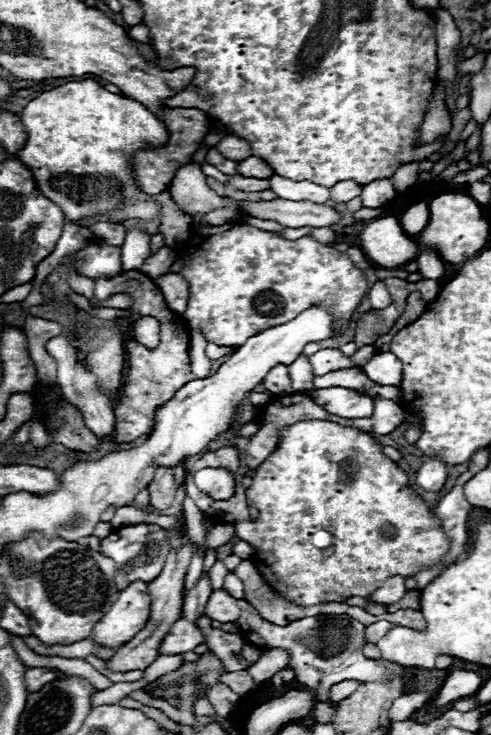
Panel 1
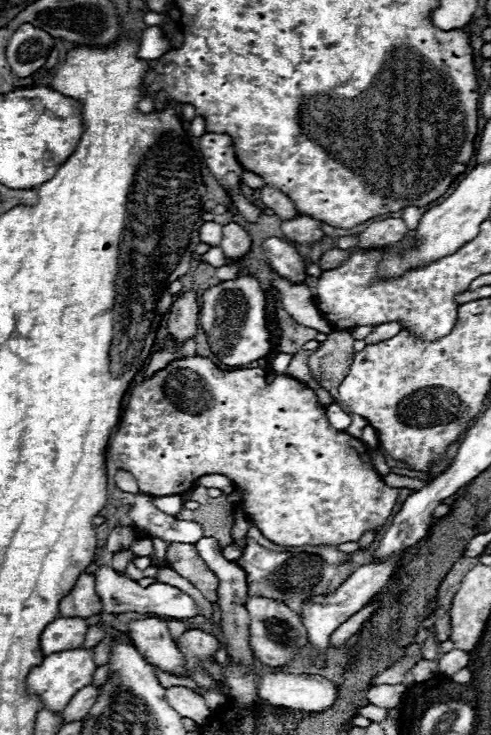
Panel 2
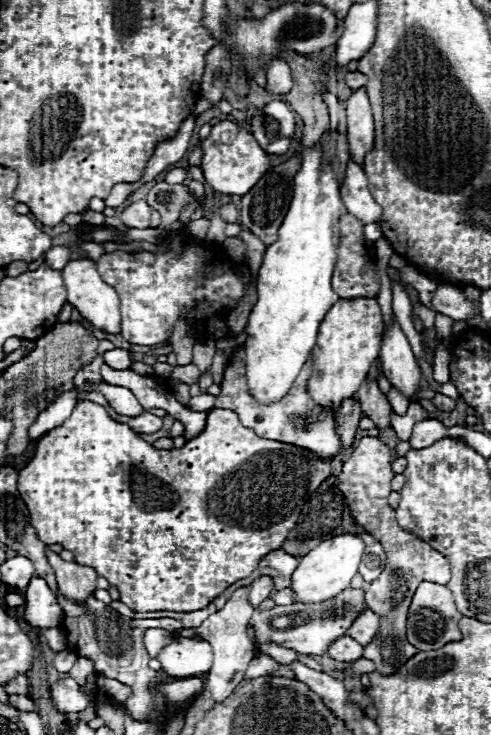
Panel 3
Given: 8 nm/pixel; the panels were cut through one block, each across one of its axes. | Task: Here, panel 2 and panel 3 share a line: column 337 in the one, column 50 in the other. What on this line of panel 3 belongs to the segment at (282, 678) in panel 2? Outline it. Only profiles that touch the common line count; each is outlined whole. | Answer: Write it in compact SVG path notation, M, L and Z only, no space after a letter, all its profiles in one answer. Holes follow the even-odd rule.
M72 678L56 680L50 686L50 696L52 696L52 702L54 702L56 710L60 710L64 714L82 712L90 704L88 698L82 694L80 686Z

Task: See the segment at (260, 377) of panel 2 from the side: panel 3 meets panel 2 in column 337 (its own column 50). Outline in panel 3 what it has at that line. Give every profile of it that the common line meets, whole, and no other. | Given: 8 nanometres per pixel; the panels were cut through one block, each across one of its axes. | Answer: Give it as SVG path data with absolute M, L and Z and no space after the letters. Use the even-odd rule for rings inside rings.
M82 400L82 402L76 402L72 416L64 424L48 430L38 440L34 458L28 462L28 466L18 476L18 490L20 490L24 504L28 506L32 526L36 528L40 540L44 544L60 544L64 550L70 550L74 554L74 560L78 564L94 568L102 578L106 578L112 586L118 588L120 600L128 608L132 608L134 612L158 612L158 610L194 612L194 610L208 606L216 596L220 596L236 580L248 578L256 570L258 562L270 550L278 550L278 546L284 544L284 540L286 540L290 528L294 528L308 496L328 476L330 476L330 458L322 460L306 448L258 438L250 428L244 428L240 424L238 416L232 410L224 410L224 408L210 410L208 422L206 422L206 428L202 430L202 434L188 440L182 448L156 450L152 444L144 442L130 426L112 420L102 406L98 406L90 400Z

